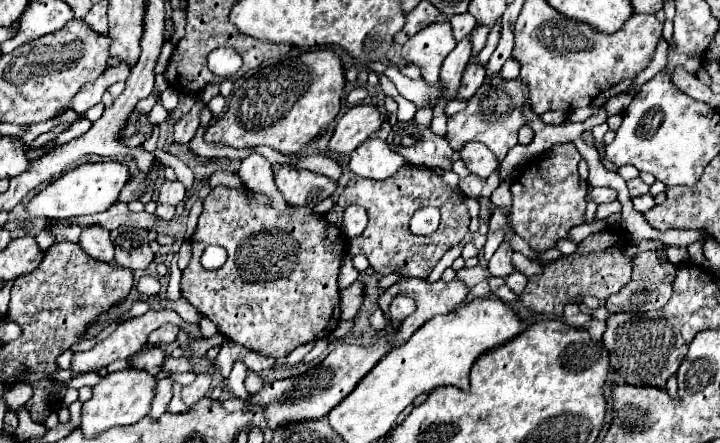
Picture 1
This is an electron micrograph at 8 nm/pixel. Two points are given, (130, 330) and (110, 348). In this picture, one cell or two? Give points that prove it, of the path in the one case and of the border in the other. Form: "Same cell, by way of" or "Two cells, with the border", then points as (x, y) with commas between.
Same cell, by way of (118, 336)

